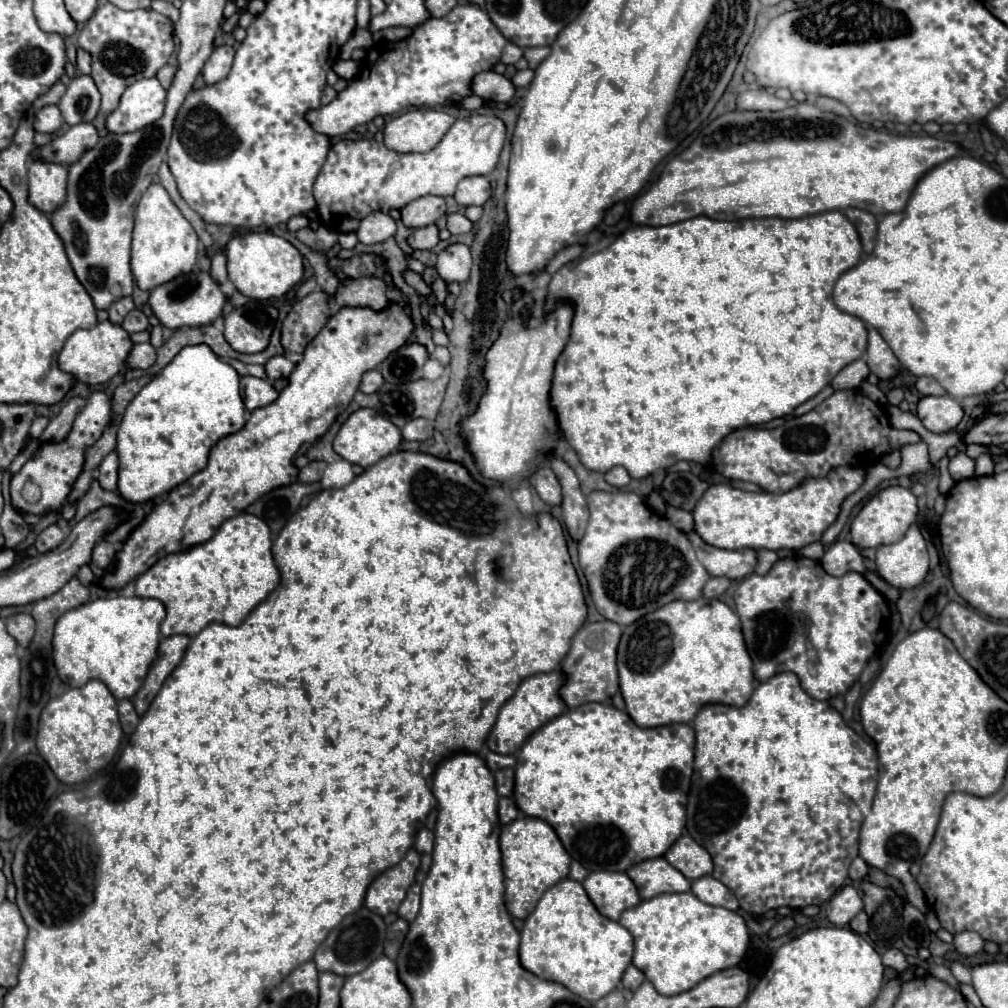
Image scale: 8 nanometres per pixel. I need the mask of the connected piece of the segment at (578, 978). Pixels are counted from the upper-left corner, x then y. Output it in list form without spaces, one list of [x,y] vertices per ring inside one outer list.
[[[564,878],[544,892],[536,910],[526,918],[520,942],[520,962],[532,974],[560,982],[584,1000],[596,1002],[612,992],[632,962],[632,934],[618,922],[602,916],[584,886]]]

